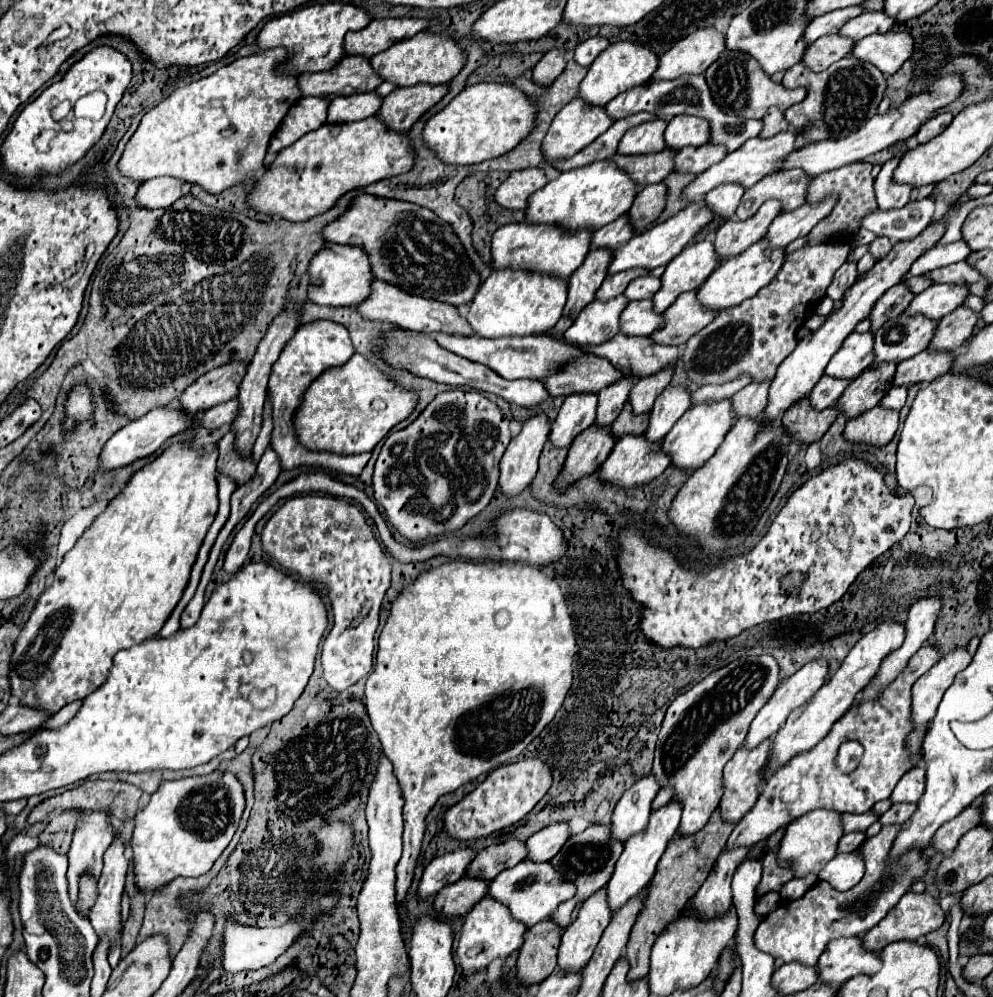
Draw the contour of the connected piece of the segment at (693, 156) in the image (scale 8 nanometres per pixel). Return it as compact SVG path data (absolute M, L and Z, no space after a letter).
M705 143L701 147L685 147L679 149L675 153L675 173L703 173L705 169L709 169L711 165L715 165L717 161L721 161L721 157L727 155L727 149L723 145L711 145Z

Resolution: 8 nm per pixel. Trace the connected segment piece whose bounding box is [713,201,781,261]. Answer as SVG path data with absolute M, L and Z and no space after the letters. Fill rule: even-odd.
M765 201L753 217L749 217L745 221L729 219L725 225L721 225L717 229L715 241L713 241L719 261L735 257L735 255L743 253L749 245L763 239L767 227L779 215L779 211L781 211L779 201Z

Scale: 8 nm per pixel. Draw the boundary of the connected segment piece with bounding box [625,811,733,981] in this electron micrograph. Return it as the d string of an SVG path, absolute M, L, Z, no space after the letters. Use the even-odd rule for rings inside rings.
M715 811L711 815L709 823L701 831L687 835L687 837L675 837L669 841L669 845L657 865L657 873L647 889L647 899L643 901L643 909L639 911L637 921L631 929L629 941L627 941L627 949L625 949L625 959L629 961L627 981L643 979L649 973L649 955L651 955L651 947L653 947L655 939L679 917L681 909L687 905L687 901L693 897L693 893L697 893L697 889L703 885L705 877L709 875L709 869L713 869L731 831L733 831L733 825L723 823L719 811Z

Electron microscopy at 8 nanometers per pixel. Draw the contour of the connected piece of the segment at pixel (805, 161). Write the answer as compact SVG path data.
M945 75L941 77L939 81L935 81L931 87L929 87L929 93L921 93L917 97L911 97L907 101L903 101L901 107L897 109L891 109L887 111L885 115L875 115L871 117L859 131L851 133L849 137L845 139L839 139L839 141L833 141L833 139L827 139L827 141L819 141L819 143L809 143L793 153L789 153L783 161L781 161L781 167L779 171L787 171L787 169L803 169L807 177L817 177L825 171L831 171L831 169L839 169L843 165L849 165L849 163L855 163L855 161L861 161L877 151L883 151L887 149L889 145L893 145L895 141L899 139L907 139L911 137L913 133L917 133L917 129L929 119L929 115L939 109L939 107L945 107L949 105L951 101L955 101L963 91L963 81L959 75Z

